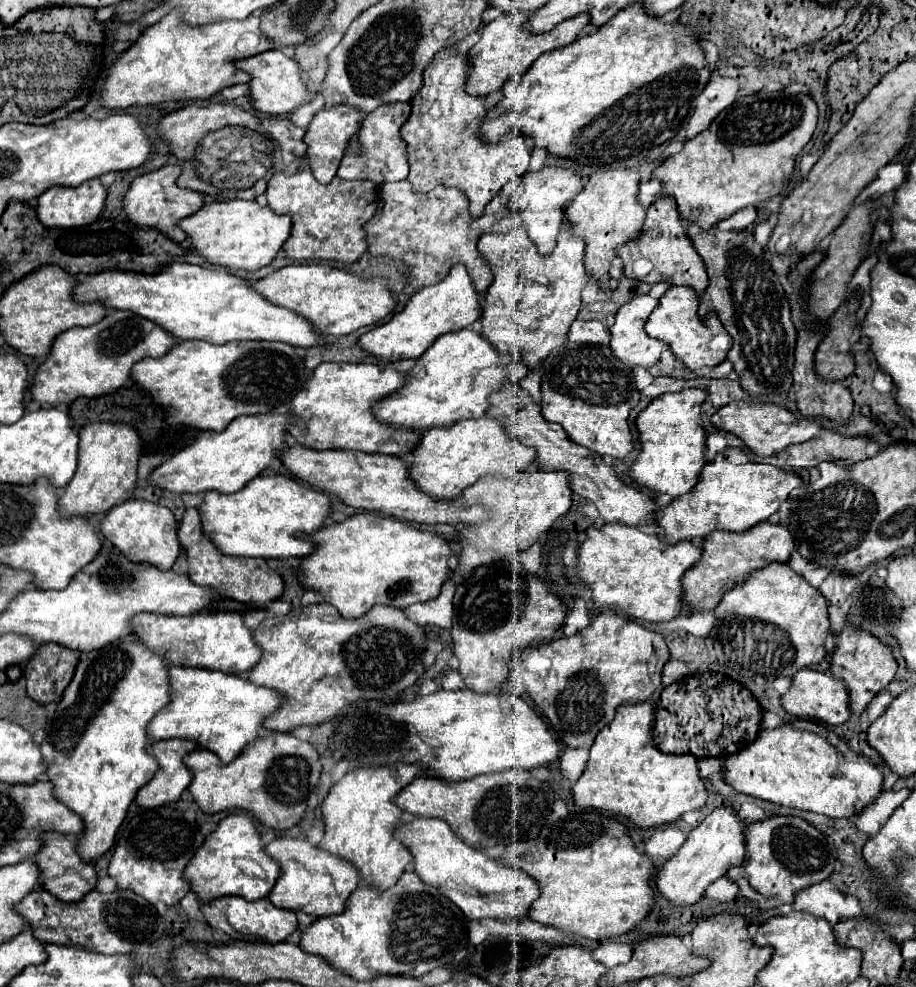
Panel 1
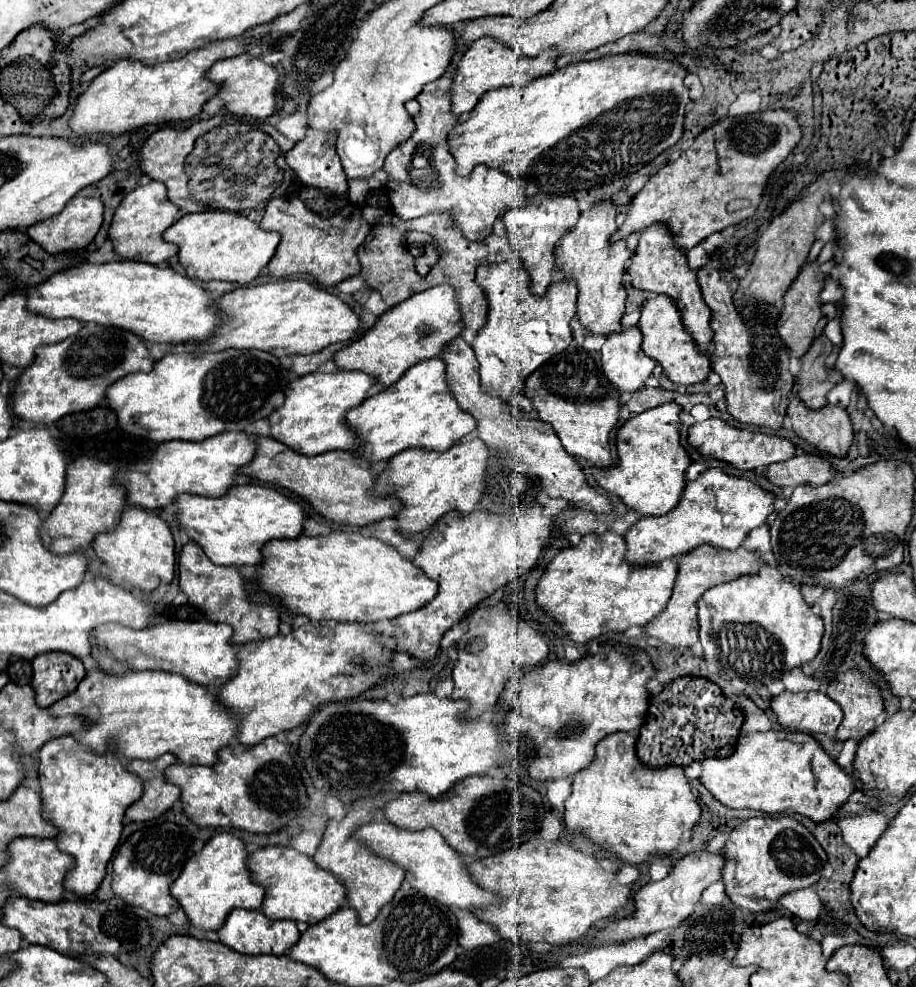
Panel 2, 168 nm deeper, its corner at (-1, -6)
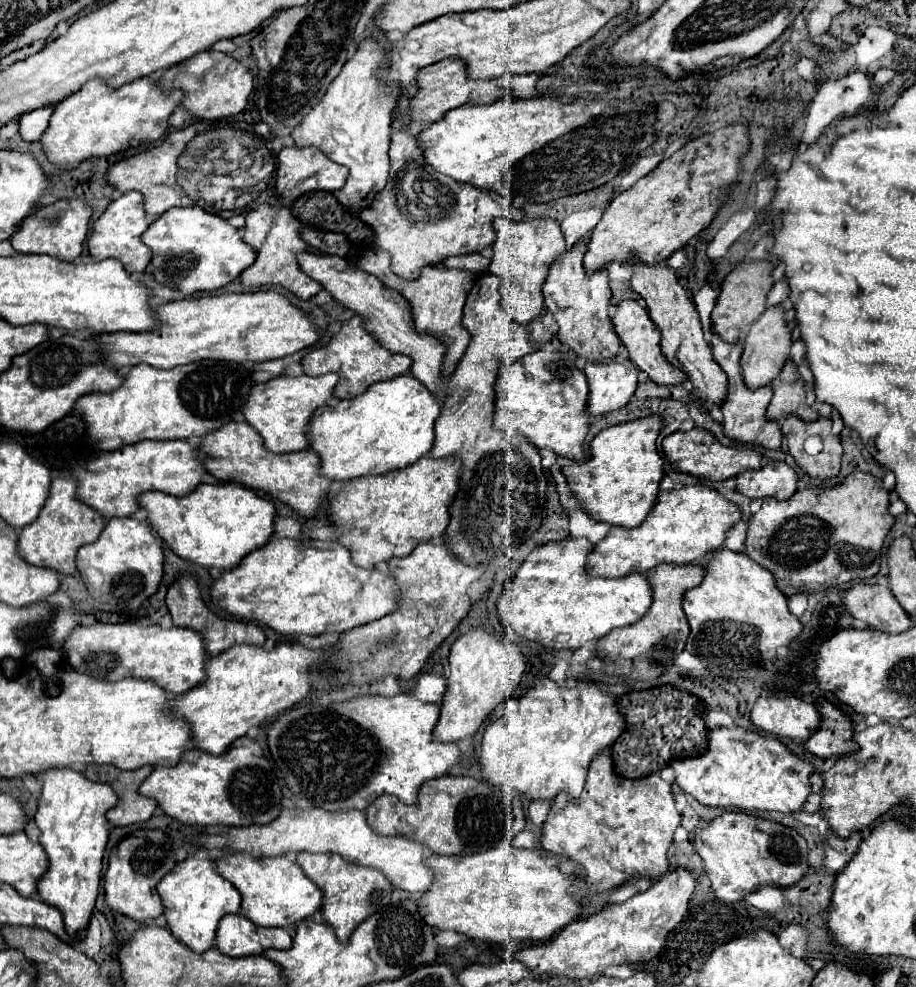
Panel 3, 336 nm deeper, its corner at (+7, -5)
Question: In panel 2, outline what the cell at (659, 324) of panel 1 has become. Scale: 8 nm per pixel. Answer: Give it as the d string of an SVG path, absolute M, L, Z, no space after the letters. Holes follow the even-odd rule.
M657 295L643 303L643 315L639 319L639 329L643 333L643 351L663 365L663 371L673 383L679 385L693 385L707 379L711 373L709 355L695 345L691 333L685 329L681 321L681 311L677 309L675 301L665 295Z

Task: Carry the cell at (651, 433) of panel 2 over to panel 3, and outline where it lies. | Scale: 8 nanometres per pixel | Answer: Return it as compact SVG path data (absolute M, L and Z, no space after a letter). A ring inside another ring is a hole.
M659 416L605 428L591 440L587 462L575 462L561 468L585 514L597 522L621 528L639 526L647 518L655 506L655 494L663 478L663 458L655 448L659 428Z

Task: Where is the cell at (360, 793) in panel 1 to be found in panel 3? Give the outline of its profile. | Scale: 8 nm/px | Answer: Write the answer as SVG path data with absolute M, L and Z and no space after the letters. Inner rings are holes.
M299 852L297 864L321 888L321 892L323 892L321 916L335 930L335 936L341 942L349 940L353 930L363 920L367 920L373 912L377 912L381 906L389 904L393 886L381 872L377 872L373 868L345 862L339 854L311 854L311 852Z

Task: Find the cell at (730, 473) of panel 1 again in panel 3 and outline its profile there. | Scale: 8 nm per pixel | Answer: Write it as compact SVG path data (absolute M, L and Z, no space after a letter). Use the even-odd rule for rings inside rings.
M695 484L695 486L683 486L681 490L659 492L653 510L639 528L627 530L615 526L601 542L593 546L593 550L587 556L587 572L591 576L601 576L601 578L623 578L633 572L649 572L659 564L699 564L709 556L709 552L723 546L725 532L733 528L739 520L741 520L739 508L707 486Z

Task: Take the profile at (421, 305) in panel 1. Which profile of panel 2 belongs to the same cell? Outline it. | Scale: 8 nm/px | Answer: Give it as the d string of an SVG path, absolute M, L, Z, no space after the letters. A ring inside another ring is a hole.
M437 285L385 311L375 327L371 327L357 341L335 353L333 361L341 369L365 371L373 375L379 385L389 387L415 363L441 355L445 347L461 335L461 331L463 321L455 289L451 285Z

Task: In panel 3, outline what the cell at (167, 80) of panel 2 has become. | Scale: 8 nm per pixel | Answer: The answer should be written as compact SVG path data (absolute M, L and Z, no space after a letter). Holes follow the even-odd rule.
M139 78L117 90L101 80L91 80L53 108L49 126L39 142L51 164L61 170L73 170L83 160L111 156L131 148L131 140L139 144L157 142L165 134L167 118L179 106L181 98L183 94L179 90L167 96L155 78Z

